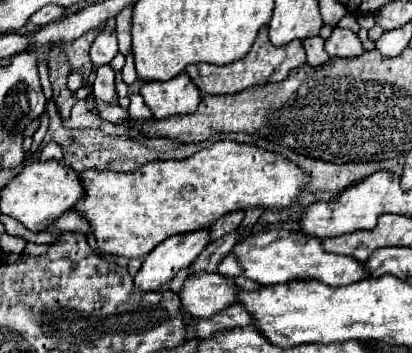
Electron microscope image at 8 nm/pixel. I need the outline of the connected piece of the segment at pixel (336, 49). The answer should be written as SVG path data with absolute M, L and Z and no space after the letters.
M341 27L333 29L331 37L325 41L325 51L331 57L359 57L359 55L363 55L363 47L361 47L357 33L353 33L351 29L341 29Z

